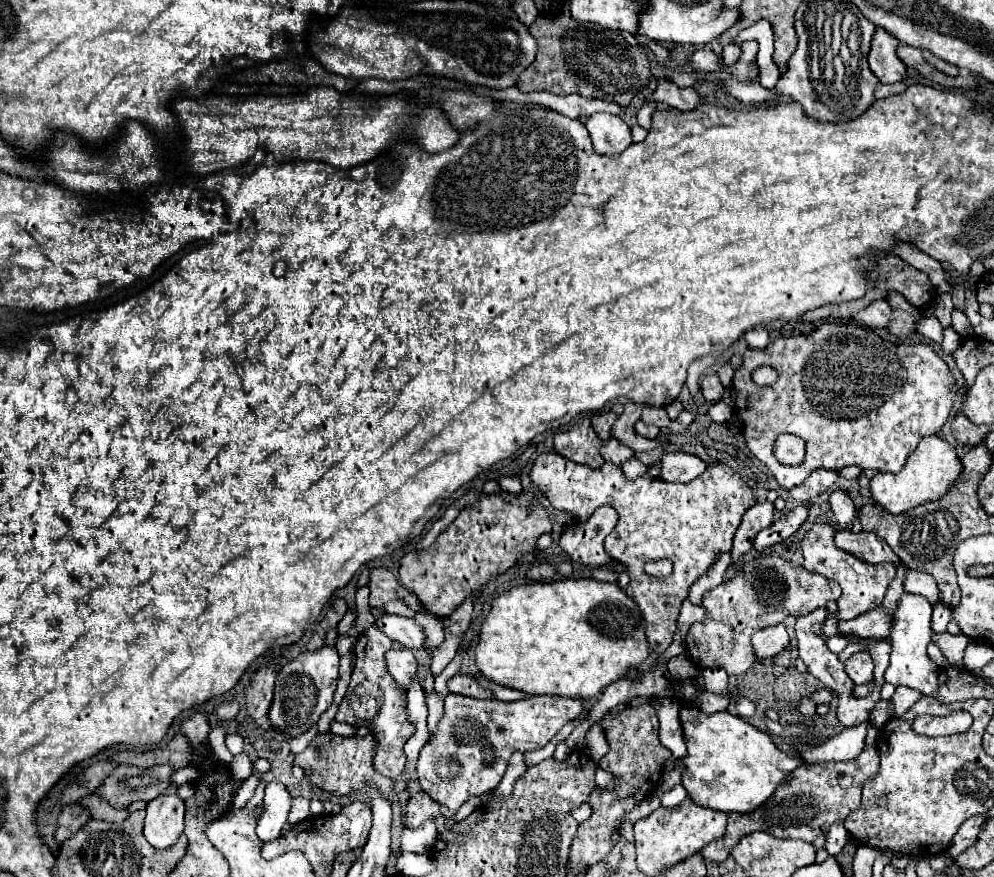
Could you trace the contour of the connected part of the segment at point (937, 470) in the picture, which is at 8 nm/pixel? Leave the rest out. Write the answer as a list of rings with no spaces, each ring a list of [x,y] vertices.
[[[927,436],[921,440],[917,450],[909,456],[909,460],[901,472],[897,472],[897,474],[877,472],[871,478],[871,494],[873,494],[873,500],[877,504],[881,504],[883,508],[887,508],[891,514],[901,514],[919,504],[935,502],[935,500],[943,498],[961,472],[963,472],[963,466],[961,466],[961,460],[957,458],[955,450],[943,438]]]

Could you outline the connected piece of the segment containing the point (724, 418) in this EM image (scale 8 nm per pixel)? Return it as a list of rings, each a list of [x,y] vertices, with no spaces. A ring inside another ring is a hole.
[[[721,400],[715,402],[715,404],[709,408],[709,416],[711,416],[713,422],[721,422],[721,424],[725,424],[725,422],[729,422],[731,414],[733,414],[733,410],[731,410],[725,402],[721,402]]]

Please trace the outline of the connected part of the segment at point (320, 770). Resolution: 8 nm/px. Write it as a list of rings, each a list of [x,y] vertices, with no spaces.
[[[331,732],[317,734],[311,740],[311,744],[299,756],[295,756],[295,764],[303,768],[307,782],[315,790],[321,790],[321,792],[329,792],[335,796],[347,796],[349,788],[351,790],[361,788],[361,784],[365,784],[365,780],[373,780],[373,784],[377,784],[377,788],[391,794],[393,792],[393,780],[381,776],[373,768],[375,744],[377,744],[377,740],[373,734],[355,736],[355,738],[341,738],[341,736],[335,736]]]

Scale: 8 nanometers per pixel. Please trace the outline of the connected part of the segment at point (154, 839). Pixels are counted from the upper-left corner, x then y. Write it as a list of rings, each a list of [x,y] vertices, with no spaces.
[[[161,794],[147,804],[145,838],[155,848],[169,848],[183,832],[185,802],[177,794]]]

